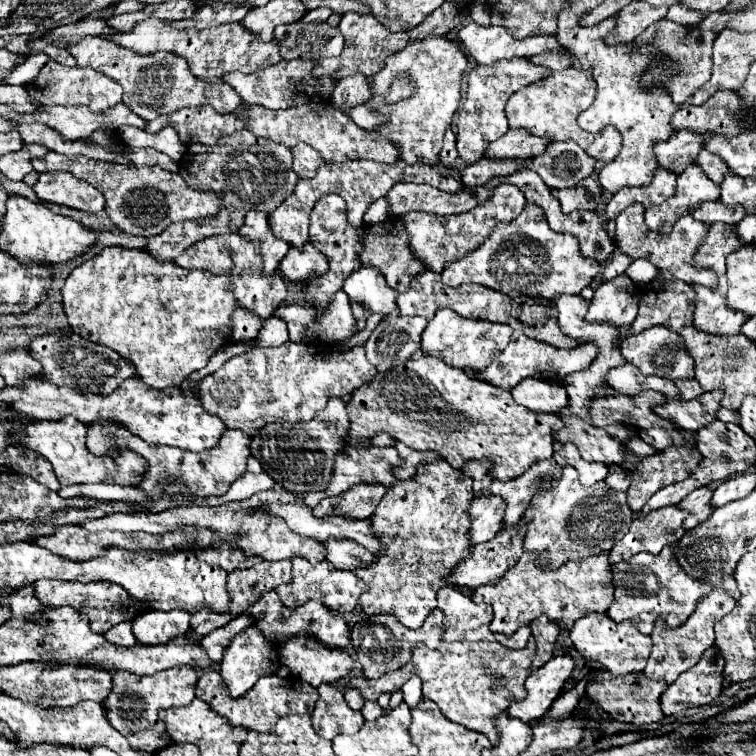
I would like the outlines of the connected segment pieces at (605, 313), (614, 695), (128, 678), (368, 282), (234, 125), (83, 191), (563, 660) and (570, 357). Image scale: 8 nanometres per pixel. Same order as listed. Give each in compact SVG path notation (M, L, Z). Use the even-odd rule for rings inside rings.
M621 274L613 280L603 282L595 290L585 318L589 322L611 322L619 328L629 326L637 316L639 300L639 286L627 274Z
M599 670L597 674L597 682L591 682L587 686L587 696L599 704L609 716L613 716L619 722L629 722L629 724L653 724L663 720L663 712L659 706L659 698L665 692L667 684L663 680L649 680L645 674L625 674L625 676L617 676L613 678L609 672Z
M173 666L153 676L135 676L131 672L117 670L113 680L113 692L105 700L109 724L123 736L131 732L141 732L149 726L153 726L159 734L165 734L165 724L159 720L157 712L161 708L189 704L189 700L195 698L195 684L197 684L197 672L191 666Z
M361 266L353 274L345 278L343 290L353 300L363 300L365 306L369 306L373 312L379 312L383 316L397 310L395 298L397 292L389 288L385 282L385 276L381 276L381 270L371 266Z
M193 106L181 108L171 114L161 114L153 122L149 122L147 130L159 132L165 126L173 126L183 144L215 144L221 136L231 135L237 130L247 130L247 122L243 122L237 112L219 114L213 106Z
M53 170L39 174L33 192L41 202L77 208L83 212L101 212L105 208L103 194L85 180L77 180L71 172Z
M571 656L551 658L545 666L541 666L527 678L527 682L525 682L527 698L511 704L507 714L523 720L527 724L541 720L549 712L555 698L561 694L567 678L573 672L573 666L575 666L575 662Z
M515 330L511 336L509 346L501 352L501 356L497 356L497 360L493 360L493 364L485 370L479 372L481 380L491 382L493 386L511 390L513 386L517 386L523 378L531 376L531 378L539 378L539 380L551 380L551 382L561 382L567 374L585 370L597 356L597 346L595 344L579 344L579 348L571 348L571 350L559 350L553 348L545 342L537 342L533 338L527 338L521 330Z

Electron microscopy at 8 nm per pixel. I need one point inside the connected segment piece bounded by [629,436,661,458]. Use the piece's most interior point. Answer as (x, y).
(639, 448)

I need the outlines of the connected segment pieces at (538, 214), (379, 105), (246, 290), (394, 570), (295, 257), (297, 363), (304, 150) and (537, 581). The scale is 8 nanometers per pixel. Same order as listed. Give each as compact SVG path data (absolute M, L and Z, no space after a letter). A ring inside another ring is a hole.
M527 202L519 218L499 224L475 252L453 262L441 276L447 286L473 282L507 296L541 296L555 300L561 294L581 294L581 290L589 286L599 272L601 264L581 256L575 236L553 232L541 208Z
M445 36L441 38L425 38L417 44L407 46L403 52L397 52L385 60L385 68L373 76L371 82L371 100L367 106L387 114L389 122L377 128L383 136L389 136L395 144L399 144L401 160L407 164L423 162L423 164L437 164L439 152L443 144L443 134L451 126L453 114L459 108L461 100L461 78L467 70L467 56L465 52ZM407 74L417 84L415 94L409 100L401 100L397 104L385 104L385 94L389 92L389 84L395 76Z
M237 232L205 238L199 244L187 248L179 258L175 258L175 262L181 268L197 268L197 270L207 270L217 276L221 276L221 274L229 276L231 278L231 292L235 294L237 304L241 308L253 310L261 318L273 316L273 312L287 298L287 284L285 284L283 276L277 272L273 272L273 276L265 276L265 272L261 272L261 252L257 252L257 244L245 240Z
M433 462L433 464L421 464L413 478L401 480L393 488L387 488L385 498L379 502L375 514L371 516L373 532L383 544L383 556L379 556L373 564L367 568L355 570L355 574L367 584L367 588L361 594L361 610L367 616L377 614L393 614L403 626L419 628L427 614L437 608L437 590L443 586L453 586L445 576L457 564L469 556L469 504L473 500L471 490L471 478L467 478L463 472L453 470L449 462Z
M311 244L305 248L289 248L279 264L279 272L291 282L305 282L307 276L321 276L329 268L327 258Z
M285 342L277 348L251 348L229 358L215 374L199 382L197 398L209 414L219 416L229 428L253 436L269 422L309 422L333 396L349 398L353 390L369 384L377 374L367 362L365 348L329 352L313 344Z
M297 144L297 148L293 148L293 170L301 178L313 178L323 162L325 160L307 144Z
M523 554L519 562L497 582L479 586L473 592L473 602L491 604L493 606L493 622L491 632L501 632L511 636L519 626L529 624L539 614L551 618L559 630L573 628L575 620L587 616L591 612L607 612L613 602L613 582L611 582L611 564L607 560L609 554L591 556L585 560L571 560L557 570L543 570L535 564L529 564L529 556Z

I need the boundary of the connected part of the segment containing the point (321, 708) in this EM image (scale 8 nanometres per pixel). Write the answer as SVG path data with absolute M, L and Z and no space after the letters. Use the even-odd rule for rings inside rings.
M321 684L317 692L319 700L315 704L315 710L311 712L311 722L313 730L319 736L323 736L325 740L333 740L337 734L355 734L361 728L361 712L349 708L341 690L331 684Z

